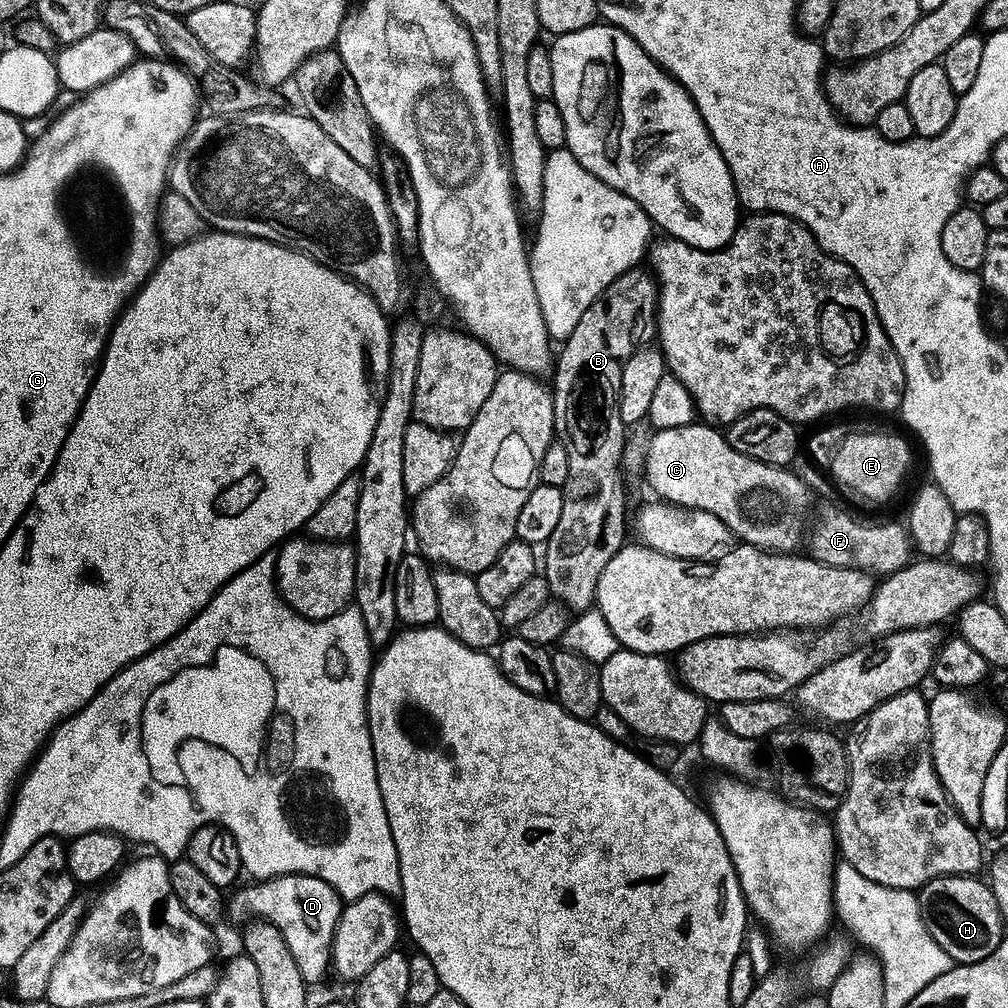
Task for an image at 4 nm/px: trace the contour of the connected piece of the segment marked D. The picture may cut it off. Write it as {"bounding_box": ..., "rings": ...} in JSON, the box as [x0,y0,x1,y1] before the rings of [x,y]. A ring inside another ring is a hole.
{"bounding_box":[226,876,346,986],"rings":[[[275,876],[273,880],[252,882],[249,888],[241,892],[233,891],[226,904],[229,917],[236,920],[264,921],[277,928],[285,939],[290,954],[294,954],[294,962],[298,962],[298,970],[305,984],[316,986],[325,978],[332,968],[332,943],[340,915],[346,907],[336,889],[331,888],[316,876]]]}

